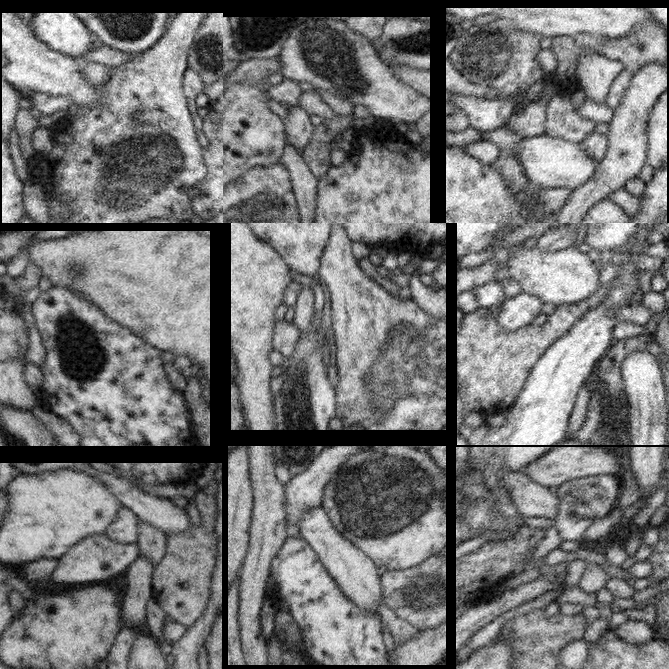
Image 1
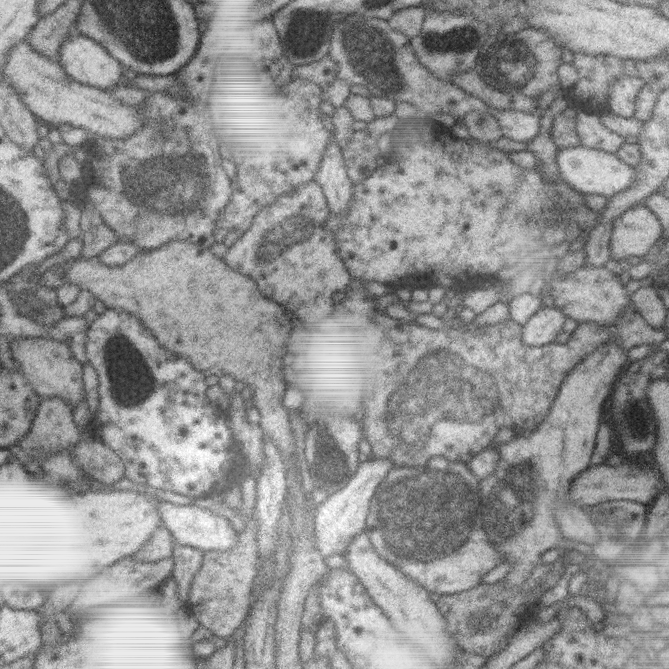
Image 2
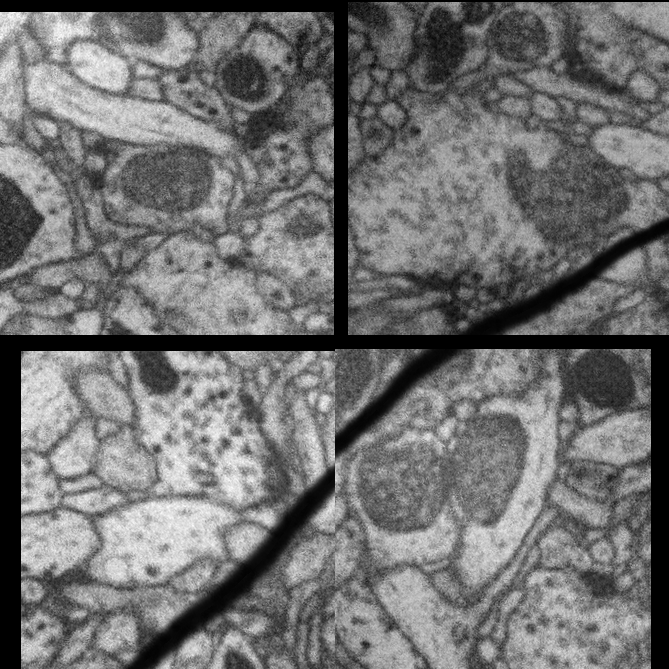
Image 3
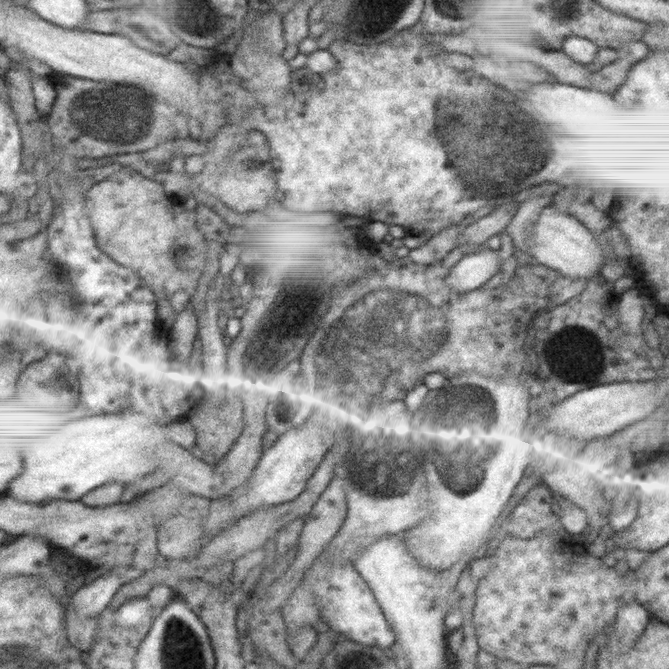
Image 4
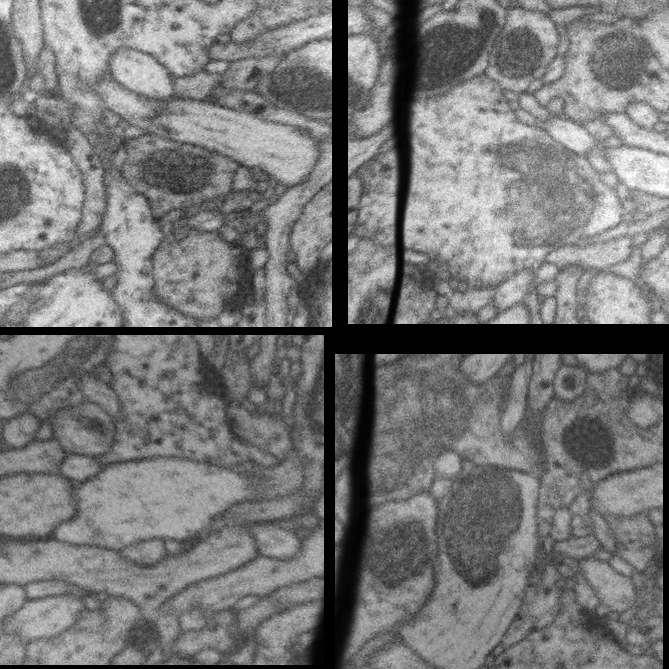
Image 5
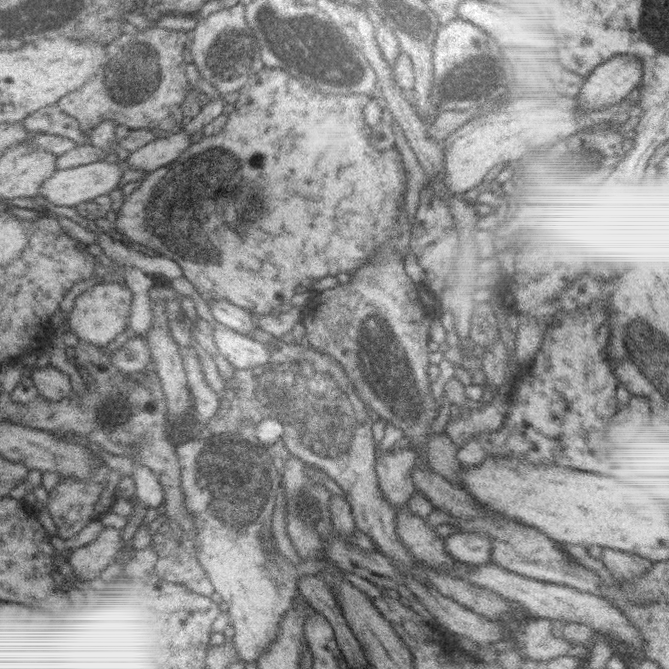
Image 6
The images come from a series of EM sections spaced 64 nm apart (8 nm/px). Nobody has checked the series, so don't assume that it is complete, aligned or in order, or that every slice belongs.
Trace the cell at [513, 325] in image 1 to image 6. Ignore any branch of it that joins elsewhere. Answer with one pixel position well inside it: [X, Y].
[243, 352]

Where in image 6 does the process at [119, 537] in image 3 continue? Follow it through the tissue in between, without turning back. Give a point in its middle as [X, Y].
[575, 507]

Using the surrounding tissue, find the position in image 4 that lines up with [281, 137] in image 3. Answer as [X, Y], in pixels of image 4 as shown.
[226, 73]

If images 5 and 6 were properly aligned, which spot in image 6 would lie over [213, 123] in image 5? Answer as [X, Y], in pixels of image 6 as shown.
[550, 116]

